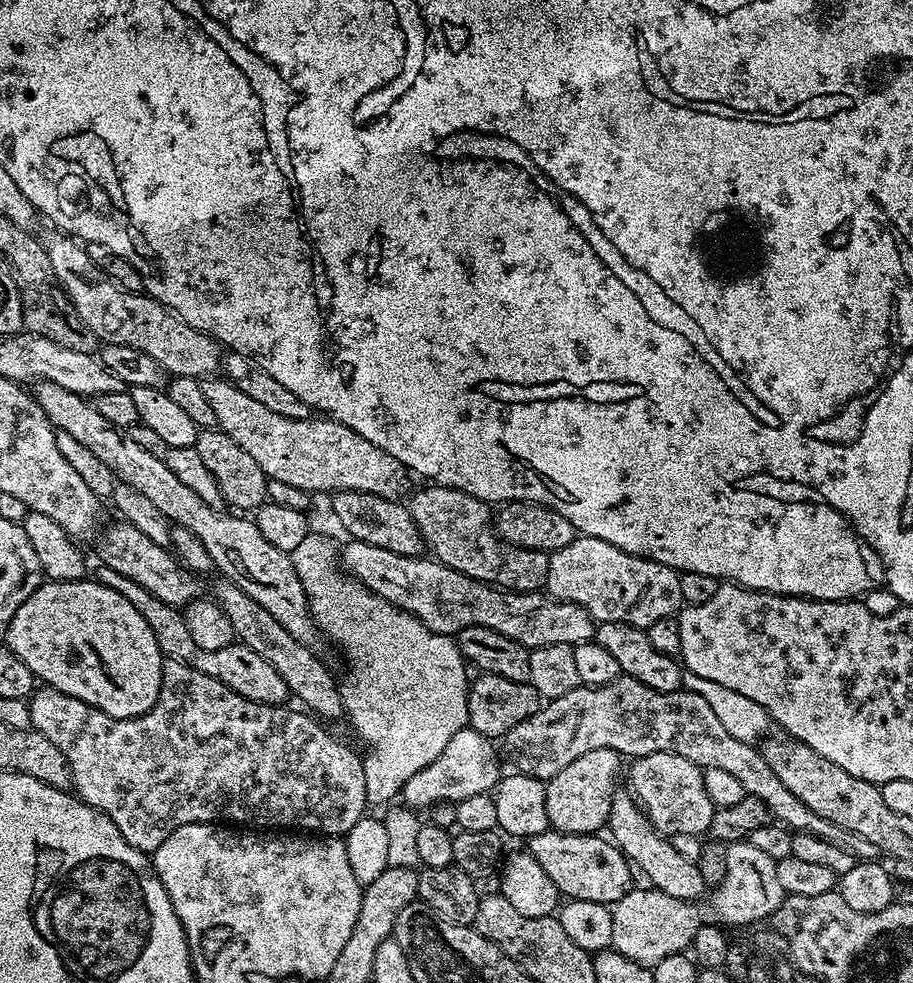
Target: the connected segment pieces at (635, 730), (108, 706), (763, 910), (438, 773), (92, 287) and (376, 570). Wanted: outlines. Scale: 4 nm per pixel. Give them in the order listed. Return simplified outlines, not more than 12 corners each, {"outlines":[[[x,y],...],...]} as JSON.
{"outlines":[[[622,674],[547,701],[502,738],[545,782],[574,758],[682,754],[726,770],[793,833],[853,852],[874,842],[794,798],[706,698]],[[95,579],[32,589],[6,646],[110,718],[156,705],[165,655]],[[728,844],[712,901],[633,887],[611,947],[656,965],[706,923],[752,924],[784,901],[776,860]],[[470,727],[404,783],[414,810],[493,791],[498,750]],[[42,243],[78,318],[172,376],[208,378],[222,348],[151,296],[119,288],[87,247]],[[361,540],[345,573],[455,637],[486,626],[531,650],[587,644],[597,621],[435,558]]]}

